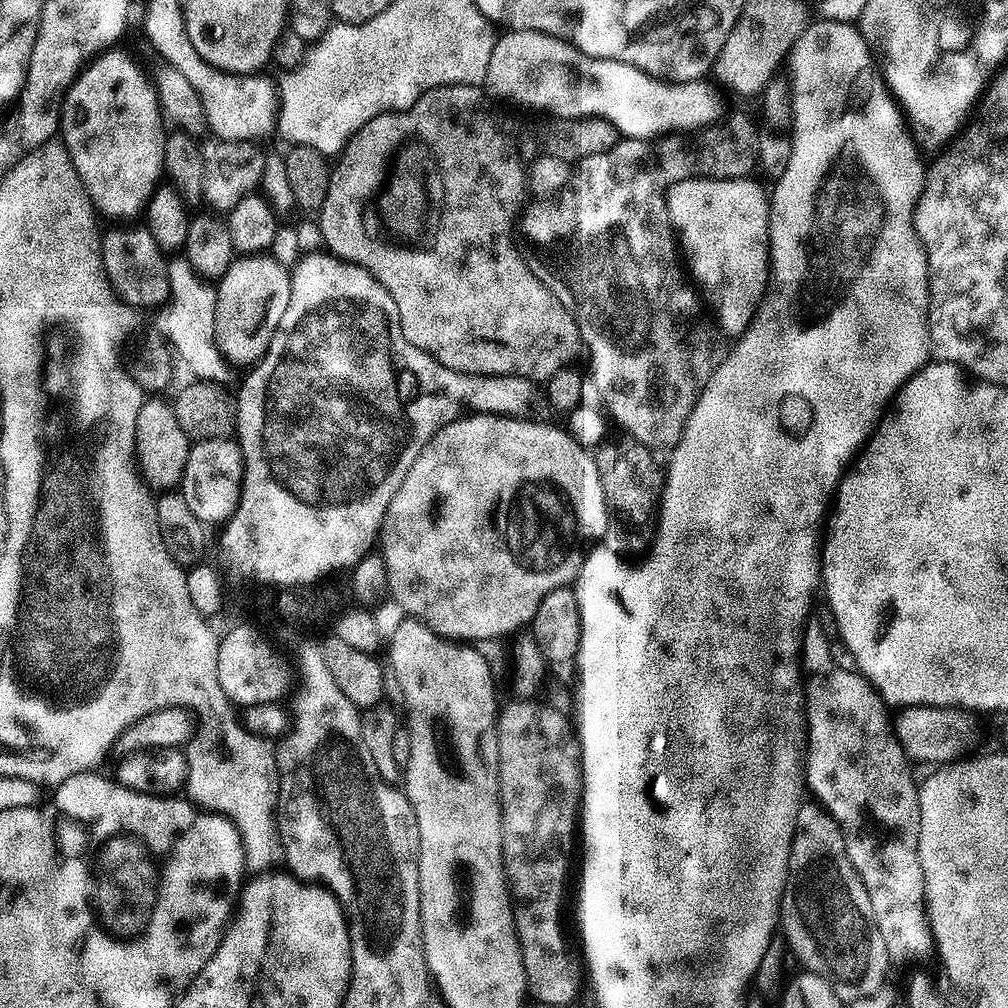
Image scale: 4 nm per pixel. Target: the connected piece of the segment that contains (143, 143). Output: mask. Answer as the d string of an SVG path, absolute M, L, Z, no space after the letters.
M105 50L95 57L81 71L80 75L68 85L66 91L63 93L64 105L61 106L60 112L58 111L58 136L64 145L64 149L68 152L70 162L74 166L74 170L78 174L80 184L84 187L84 195L87 196L89 205L97 213L100 212L104 216L109 216L112 220L128 220L131 216L139 217L143 213L148 199L151 198L154 189L157 187L158 181L161 179L162 169L164 167L164 141L166 139L166 131L160 125L162 121L162 109L160 101L156 99L156 90L151 79L148 80L144 77L144 72L127 56L124 52L116 52L117 50Z

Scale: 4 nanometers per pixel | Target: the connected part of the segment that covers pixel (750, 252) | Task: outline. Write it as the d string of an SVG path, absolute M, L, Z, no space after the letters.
M693 178L674 185L668 194L668 218L678 237L687 271L707 303L708 300L712 304L723 300L758 302L769 287L766 241L770 200L762 189L752 188L750 181Z

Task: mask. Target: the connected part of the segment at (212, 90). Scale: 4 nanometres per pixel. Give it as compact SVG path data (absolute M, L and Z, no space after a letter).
M181 6L176 7L176 16L168 16L172 24L160 24L160 44L153 48L169 67L178 70L200 96L203 104L205 123L210 132L214 132L219 141L260 140L262 136L275 129L278 114L278 92L275 83L262 74L237 76L233 73L220 72L205 62L193 50L186 31L186 21Z

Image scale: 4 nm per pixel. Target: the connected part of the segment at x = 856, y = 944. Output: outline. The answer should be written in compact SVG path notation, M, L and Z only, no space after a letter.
M801 803L796 810L796 829L790 846L788 877L784 883L784 893L780 899L778 928L784 931L788 948L801 960L809 972L826 978L834 986L856 984L871 968L886 960L878 943L876 929L872 923L872 911L866 894L866 886L858 878L844 845L844 833L840 824L819 803Z

